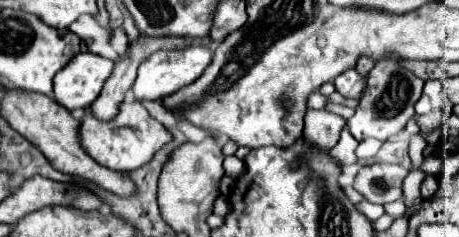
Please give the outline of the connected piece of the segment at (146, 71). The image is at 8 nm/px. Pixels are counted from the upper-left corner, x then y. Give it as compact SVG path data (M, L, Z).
M191 44L181 50L159 50L159 52L151 54L139 66L139 74L133 84L135 98L137 100L145 100L145 98L159 100L163 96L169 96L169 94L189 86L191 82L195 82L205 72L205 68L211 64L211 60L213 60L213 48L201 46L201 44Z

